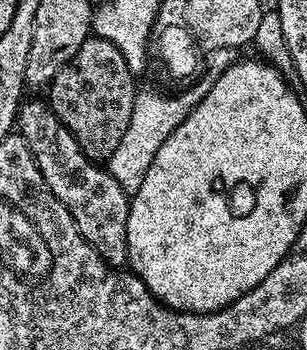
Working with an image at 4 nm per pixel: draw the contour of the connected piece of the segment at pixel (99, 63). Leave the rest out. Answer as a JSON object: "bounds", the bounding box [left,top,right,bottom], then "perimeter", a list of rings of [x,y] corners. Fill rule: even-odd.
{"bounds":[49,35,136,162],"perimeter":[[[92,35],[69,58],[69,62],[49,85],[49,103],[57,118],[77,138],[81,150],[90,160],[105,162],[117,150],[125,130],[129,130],[129,118],[133,114],[136,77],[132,76],[125,58],[113,46],[113,42]]]}

